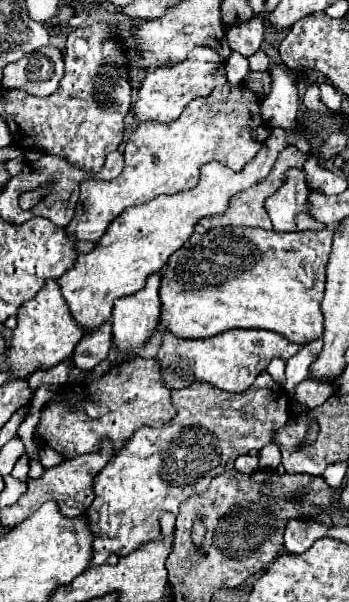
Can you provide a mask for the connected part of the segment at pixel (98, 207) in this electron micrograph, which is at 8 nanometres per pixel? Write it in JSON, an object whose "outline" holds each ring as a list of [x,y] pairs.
{"outline":[[[226,82],[224,86],[214,88],[210,96],[192,100],[184,108],[184,112],[180,114],[178,120],[172,120],[168,124],[166,122],[142,122],[130,134],[130,138],[126,142],[126,150],[124,150],[126,166],[124,166],[122,174],[110,182],[88,178],[88,182],[84,180],[80,184],[80,198],[76,204],[76,214],[74,214],[72,222],[66,226],[68,234],[74,234],[78,240],[98,242],[104,236],[108,224],[116,216],[120,216],[126,208],[146,204],[148,200],[152,200],[160,194],[176,194],[180,190],[194,188],[198,184],[202,164],[206,164],[210,160],[222,162],[224,166],[228,166],[232,170],[244,168],[246,162],[250,162],[262,148],[262,144],[252,136],[252,132],[264,124],[264,120],[260,116],[260,102],[262,102],[262,98],[258,98],[254,92],[248,92],[244,84],[232,86],[230,82]]]}

